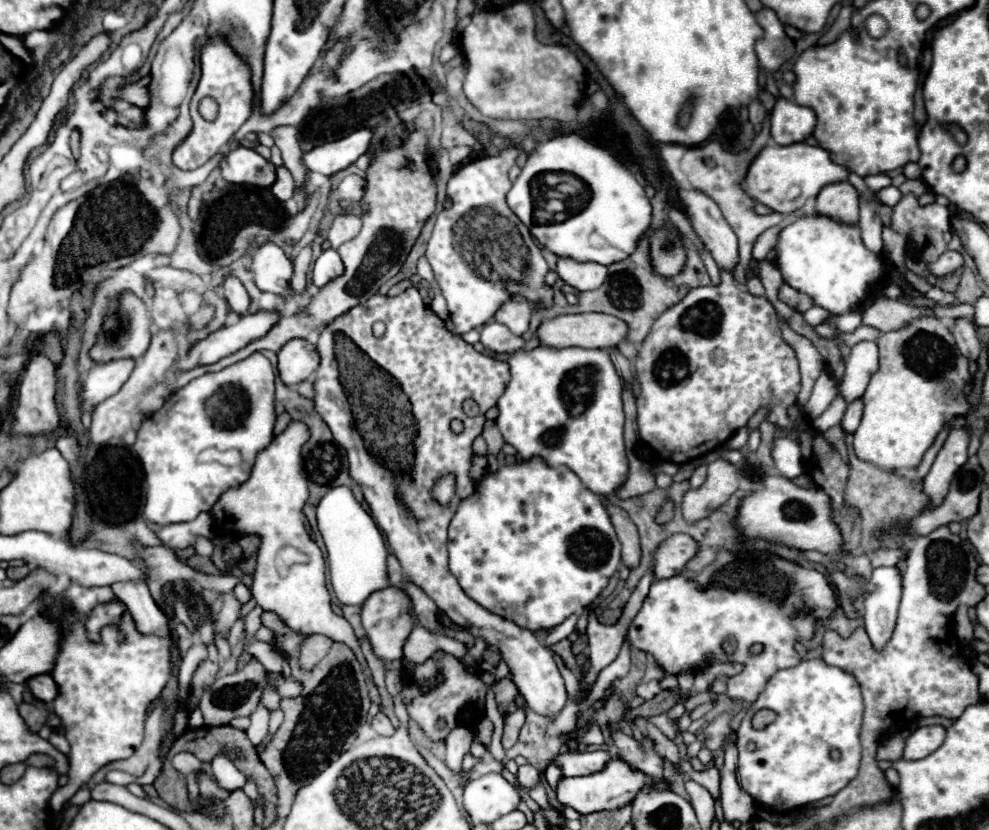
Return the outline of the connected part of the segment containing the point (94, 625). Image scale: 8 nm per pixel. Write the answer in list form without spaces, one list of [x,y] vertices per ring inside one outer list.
[[[110,602],[110,604],[98,606],[98,608],[92,612],[92,616],[88,618],[88,636],[90,636],[92,640],[98,640],[100,628],[106,626],[106,624],[118,624],[118,620],[120,620],[120,616],[124,614],[124,610],[126,610],[126,606],[120,604],[120,602],[118,602],[118,604]]]

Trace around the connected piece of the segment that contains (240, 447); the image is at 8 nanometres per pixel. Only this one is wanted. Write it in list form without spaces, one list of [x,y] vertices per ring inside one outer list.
[[[254,352],[216,374],[204,374],[176,390],[160,410],[142,422],[134,442],[134,452],[138,452],[142,460],[148,484],[144,506],[146,518],[154,524],[166,526],[188,522],[200,512],[208,512],[222,492],[248,480],[256,454],[272,442],[274,422],[274,370],[268,358],[260,352]]]

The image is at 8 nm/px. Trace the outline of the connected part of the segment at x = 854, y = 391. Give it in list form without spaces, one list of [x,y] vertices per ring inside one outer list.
[[[858,342],[850,356],[846,358],[846,372],[838,384],[838,394],[850,404],[858,400],[866,388],[868,380],[878,368],[878,346],[874,342]]]

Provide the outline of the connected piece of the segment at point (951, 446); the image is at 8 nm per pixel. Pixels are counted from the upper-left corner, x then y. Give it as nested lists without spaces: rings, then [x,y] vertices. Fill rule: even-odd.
[[[956,416],[950,436],[946,438],[928,476],[924,478],[924,494],[928,496],[928,504],[932,508],[936,508],[940,500],[944,500],[944,496],[948,494],[948,484],[952,482],[952,476],[956,476],[956,472],[966,464],[968,438],[970,438],[970,432],[964,430],[964,418]]]

